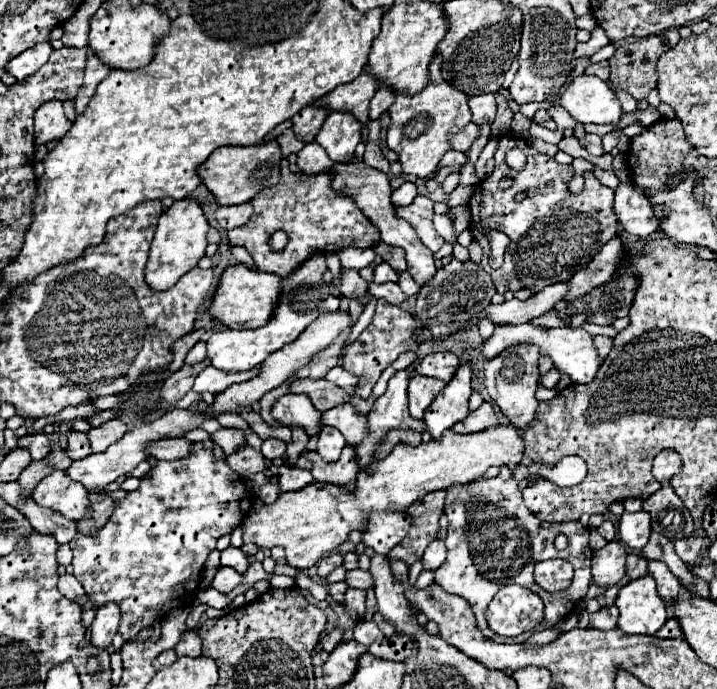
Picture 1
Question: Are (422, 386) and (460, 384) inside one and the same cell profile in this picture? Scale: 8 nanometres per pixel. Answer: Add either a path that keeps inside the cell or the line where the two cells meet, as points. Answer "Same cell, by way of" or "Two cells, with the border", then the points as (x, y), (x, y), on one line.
Two cells, with the border (423, 419), (428, 406), (434, 402), (436, 396), (442, 392), (447, 383)

